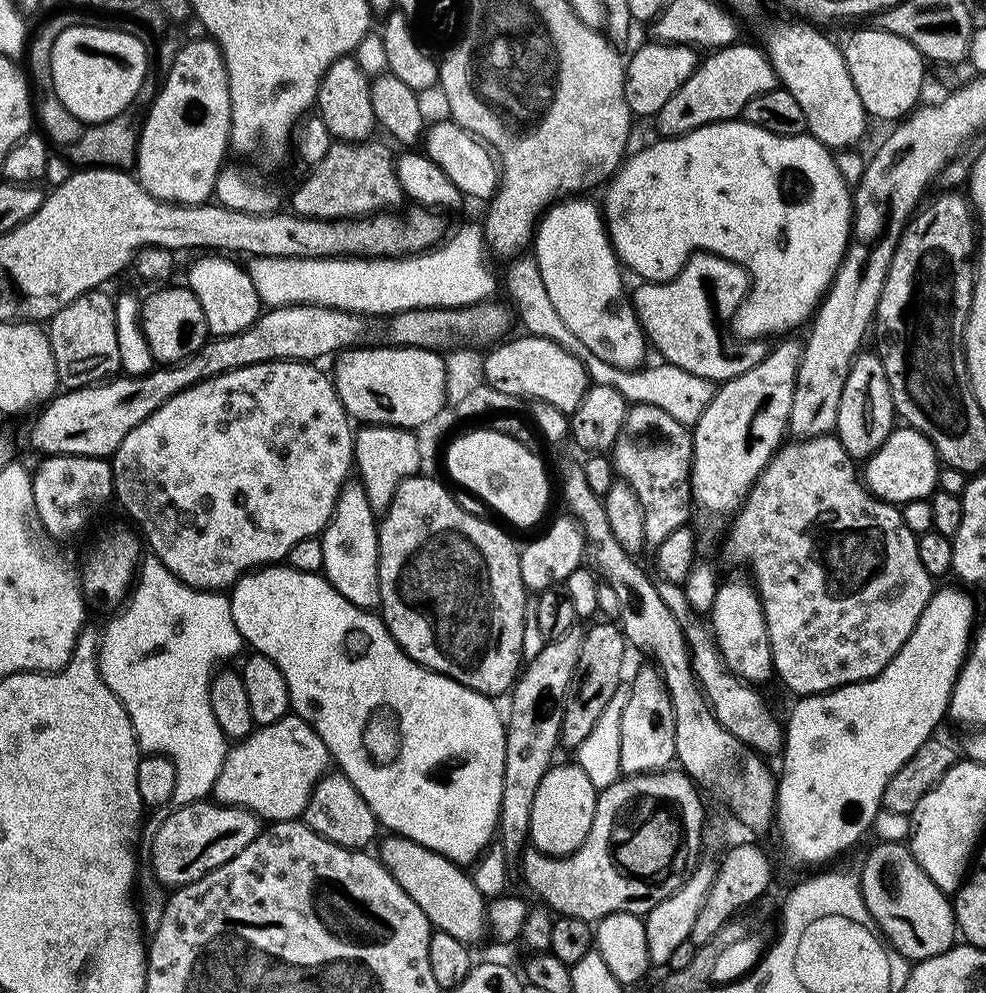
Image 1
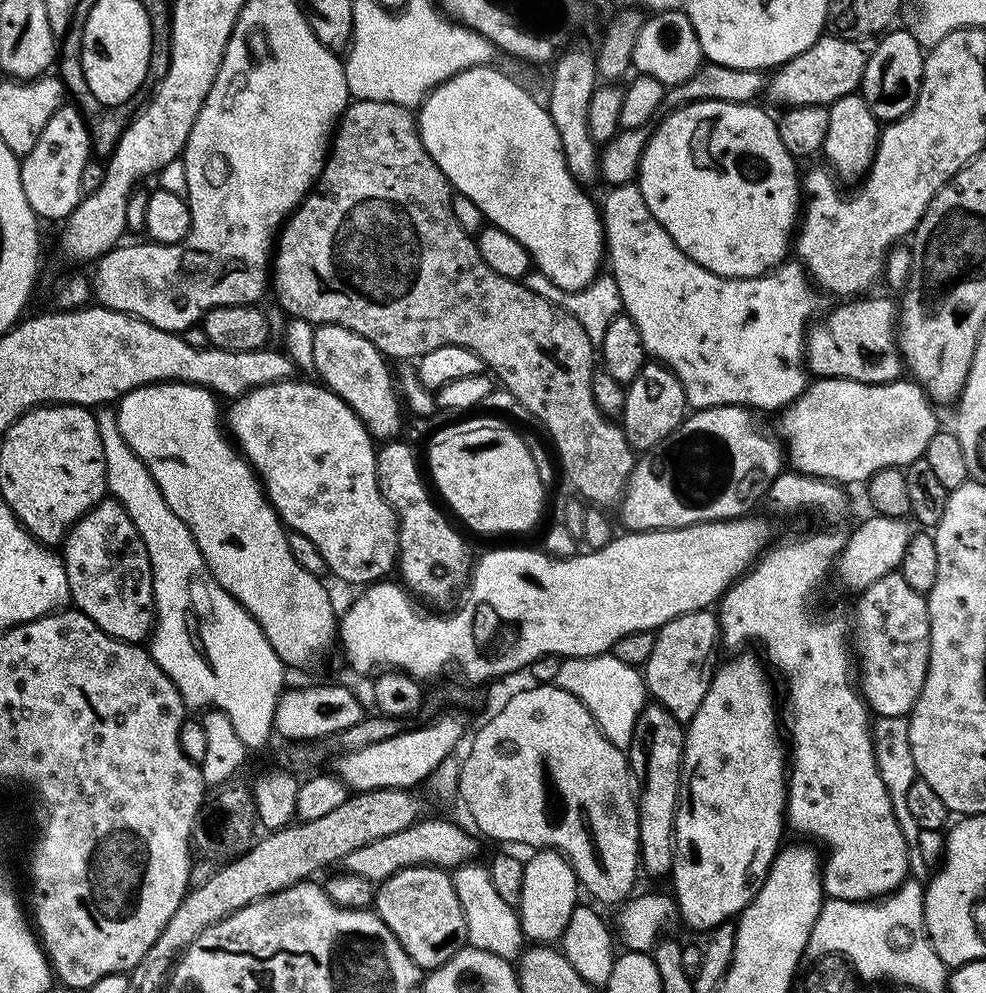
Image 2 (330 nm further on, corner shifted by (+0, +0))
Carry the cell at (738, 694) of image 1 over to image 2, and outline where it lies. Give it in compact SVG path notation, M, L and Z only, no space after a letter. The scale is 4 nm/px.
M712 610L688 612L685 616L674 618L666 622L656 632L654 650L650 650L650 658L642 665L642 675L646 685L646 692L655 703L661 704L674 718L681 722L687 722L698 714L698 706L702 706L702 698L706 698L706 690L710 690L712 677L716 675L718 659L716 651L721 651L720 621L717 613Z

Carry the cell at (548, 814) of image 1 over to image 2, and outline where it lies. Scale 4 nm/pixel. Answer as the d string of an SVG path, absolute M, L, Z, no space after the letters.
M551 850L537 851L524 860L522 898L518 905L521 931L529 941L540 946L559 941L581 896L580 882L576 879L567 856Z

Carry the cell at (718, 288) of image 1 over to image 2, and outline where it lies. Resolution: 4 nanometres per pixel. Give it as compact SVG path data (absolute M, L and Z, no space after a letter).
M876 296L871 298L852 298L847 302L840 302L836 309L825 318L821 324L813 323L806 332L806 368L813 377L816 378L839 378L842 380L853 380L863 384L889 384L892 380L901 379L902 361L900 358L900 347L896 345L896 333L898 331L898 304L895 299L888 296Z

